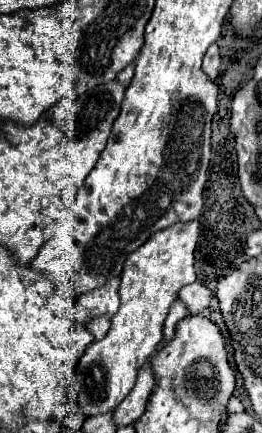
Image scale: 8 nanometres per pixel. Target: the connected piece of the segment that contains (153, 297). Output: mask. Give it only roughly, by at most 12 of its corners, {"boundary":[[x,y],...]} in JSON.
{"boundary":[[198,219],[128,255],[120,309],[76,369],[78,409],[114,411],[196,281]]}

